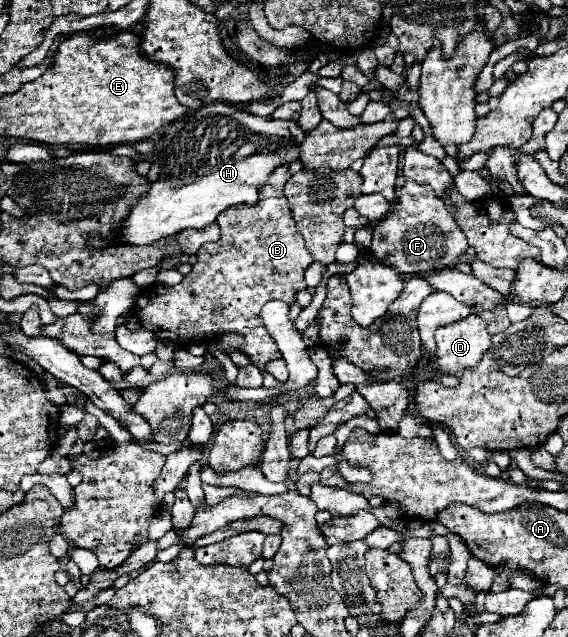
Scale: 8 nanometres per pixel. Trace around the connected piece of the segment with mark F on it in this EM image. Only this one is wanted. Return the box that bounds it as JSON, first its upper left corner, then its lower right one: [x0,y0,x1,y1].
[371,180,469,276]

